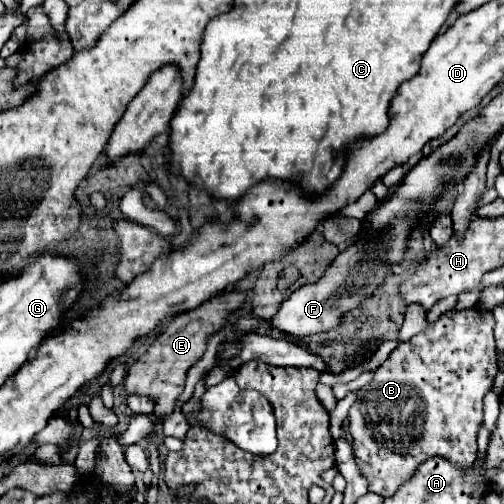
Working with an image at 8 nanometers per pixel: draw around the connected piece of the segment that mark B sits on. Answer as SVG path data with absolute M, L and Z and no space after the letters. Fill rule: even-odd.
M482 304L480 306L474 306L474 308L466 308L466 310L456 310L456 308L450 308L448 312L444 312L436 324L428 326L426 332L420 332L416 336L412 336L410 340L402 342L390 356L388 360L376 368L374 372L374 378L362 386L358 392L356 392L356 402L352 404L350 412L348 412L348 420L350 420L350 426L348 430L352 432L352 448L354 448L354 456L356 456L356 464L360 468L360 474L368 480L368 492L374 492L374 494L380 494L382 498L388 498L392 496L400 484L404 484L404 480L408 480L412 476L412 472L418 468L420 462L432 458L432 456L440 456L456 466L464 466L464 468L470 468L470 464L474 464L476 460L476 438L478 438L478 430L480 430L480 424L482 424L482 400L484 396L492 390L492 384L494 384L494 376L498 372L498 364L496 364L496 354L494 354L494 316L492 316L492 310L484 308Z

